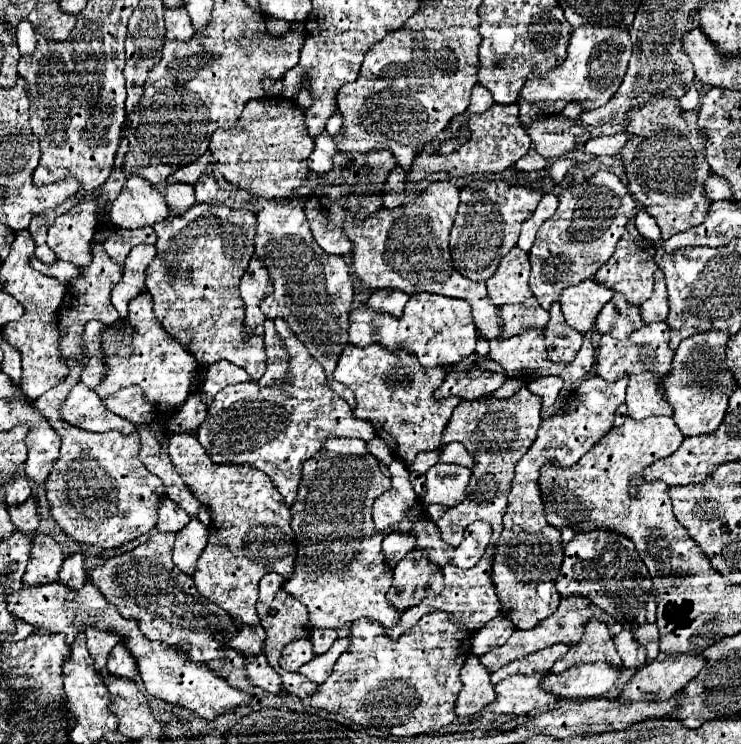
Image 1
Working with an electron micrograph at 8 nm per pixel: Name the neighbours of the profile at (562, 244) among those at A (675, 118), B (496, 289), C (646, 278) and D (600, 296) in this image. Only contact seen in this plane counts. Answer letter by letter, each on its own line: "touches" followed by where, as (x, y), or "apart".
A: touches (631, 195)
B: touches (529, 275)
C: touches (614, 248)
D: touches (573, 284)

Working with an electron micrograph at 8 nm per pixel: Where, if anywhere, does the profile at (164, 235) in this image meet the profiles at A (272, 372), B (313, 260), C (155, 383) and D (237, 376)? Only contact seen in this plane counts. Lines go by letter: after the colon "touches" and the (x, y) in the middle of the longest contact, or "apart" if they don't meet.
A: touches (265, 358)
B: touches (254, 234)
C: touches (174, 338)
D: touches (232, 363)

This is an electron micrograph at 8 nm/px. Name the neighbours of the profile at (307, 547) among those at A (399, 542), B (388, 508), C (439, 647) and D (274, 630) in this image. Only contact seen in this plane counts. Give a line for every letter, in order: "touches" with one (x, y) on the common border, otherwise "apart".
A: touches (382, 550)
B: touches (371, 510)
C: touches (369, 620)
D: touches (301, 602)

